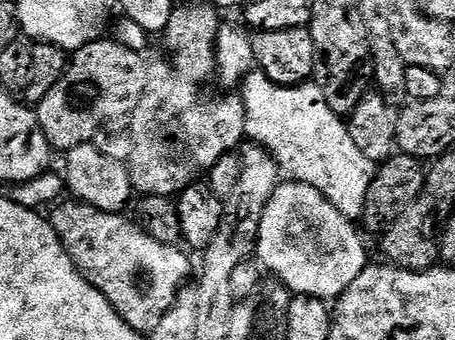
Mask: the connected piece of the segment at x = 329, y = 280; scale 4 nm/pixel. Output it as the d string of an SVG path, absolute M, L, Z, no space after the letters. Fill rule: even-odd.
M293 181L285 182L279 182L274 188L258 219L256 255L258 253L259 261L271 271L269 274L288 292L294 295L310 295L314 299L323 301L337 300L338 296L346 291L346 287L368 265L366 247L358 236L359 228L357 226L354 228L342 216L343 208L332 205L312 185Z

